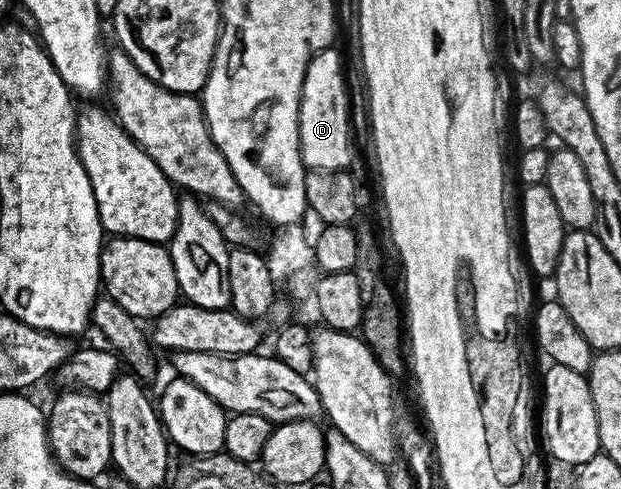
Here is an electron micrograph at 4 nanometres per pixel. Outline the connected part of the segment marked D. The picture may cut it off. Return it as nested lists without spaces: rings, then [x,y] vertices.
[[[327,49],[318,52],[308,65],[302,100],[298,110],[298,132],[302,163],[312,171],[341,171],[349,168],[354,151],[350,148],[350,107],[346,104],[346,79],[342,76],[342,59]]]

